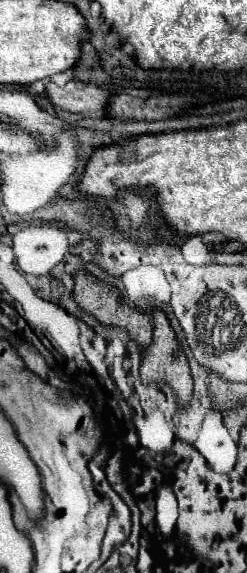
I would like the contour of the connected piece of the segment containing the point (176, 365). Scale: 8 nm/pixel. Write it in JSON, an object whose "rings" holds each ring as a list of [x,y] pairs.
{"rings":[[[156,309],[152,317],[154,317],[154,335],[152,335],[152,343],[142,353],[142,365],[140,365],[142,381],[144,383],[158,383],[158,381],[170,383],[174,387],[174,391],[176,391],[178,403],[184,405],[184,403],[190,401],[190,395],[192,395],[192,375],[190,375],[190,365],[188,365],[186,353],[178,345],[176,331],[170,325],[170,319],[164,313],[164,309]]]}

